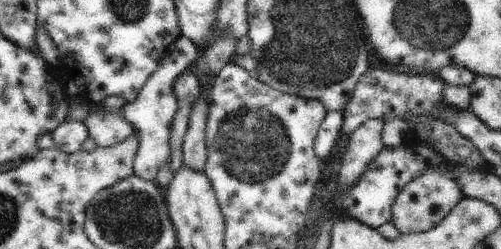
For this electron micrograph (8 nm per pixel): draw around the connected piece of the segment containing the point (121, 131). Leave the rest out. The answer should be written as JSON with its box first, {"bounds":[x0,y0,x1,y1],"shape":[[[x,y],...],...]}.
{"bounds":[82,96,133,148],"shape":[[[119,96],[106,99],[100,111],[90,113],[82,123],[88,128],[89,136],[94,139],[98,148],[108,148],[122,143],[130,137],[133,125],[122,117],[122,109],[126,100]]]}

